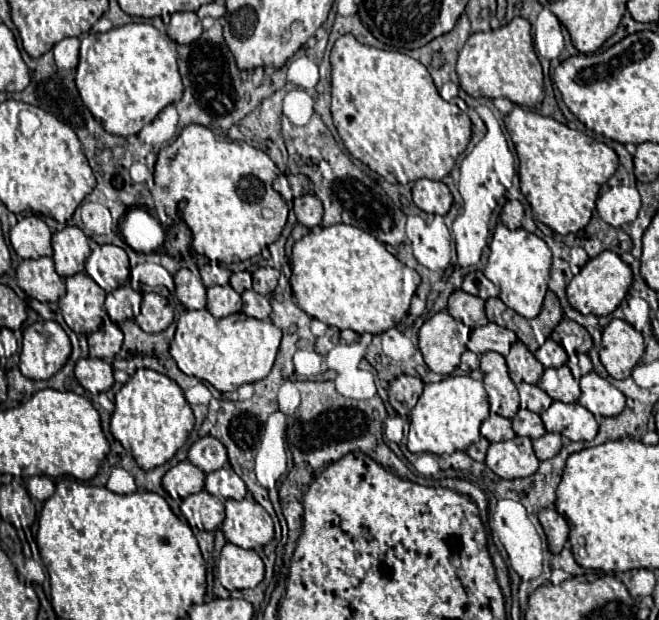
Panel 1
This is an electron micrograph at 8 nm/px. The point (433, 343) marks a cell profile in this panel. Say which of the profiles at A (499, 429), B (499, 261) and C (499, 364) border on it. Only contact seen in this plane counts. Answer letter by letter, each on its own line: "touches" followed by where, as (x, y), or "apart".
A: apart
B: apart
C: apart

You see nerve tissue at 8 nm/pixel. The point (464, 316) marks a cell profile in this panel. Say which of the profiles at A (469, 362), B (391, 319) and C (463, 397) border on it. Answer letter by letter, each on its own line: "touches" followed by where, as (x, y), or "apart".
A: apart
B: apart
C: apart

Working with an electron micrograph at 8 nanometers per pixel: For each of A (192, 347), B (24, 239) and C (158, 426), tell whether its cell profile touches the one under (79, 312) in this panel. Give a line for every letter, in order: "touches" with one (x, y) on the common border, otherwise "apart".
A: apart
B: apart
C: apart

